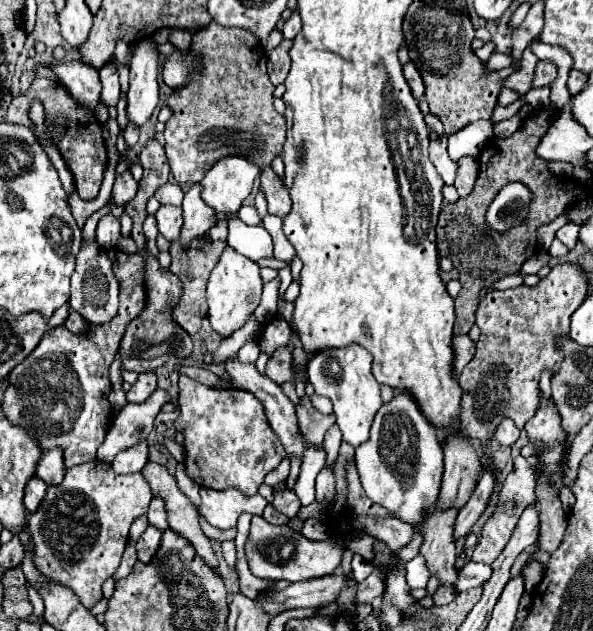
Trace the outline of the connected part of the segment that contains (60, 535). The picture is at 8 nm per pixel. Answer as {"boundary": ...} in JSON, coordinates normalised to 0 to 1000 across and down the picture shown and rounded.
{"boundary":[[[157,729],[143,732],[137,739],[123,739],[110,745],[110,758],[103,767],[86,767],[79,773],[79,783],[73,796],[66,799],[62,811],[49,818],[49,843],[56,849],[59,862],[59,897],[69,910],[76,910],[86,919],[96,919],[96,926],[110,926],[123,941],[137,951],[143,964],[157,964],[170,948],[170,929],[180,916],[194,910],[201,900],[207,872],[218,856],[218,837],[231,818],[241,818],[251,805],[258,783],[251,777],[251,767],[245,758],[238,758],[234,748],[228,751],[197,751],[187,735]]]}

